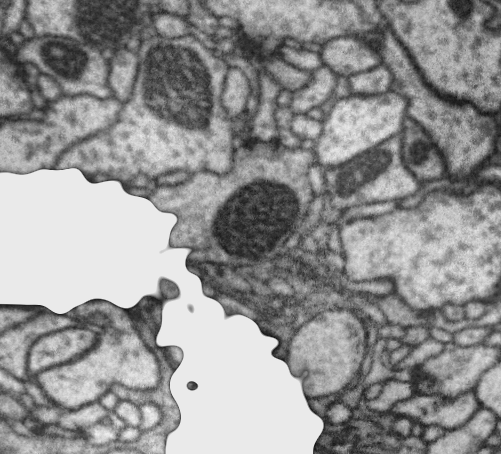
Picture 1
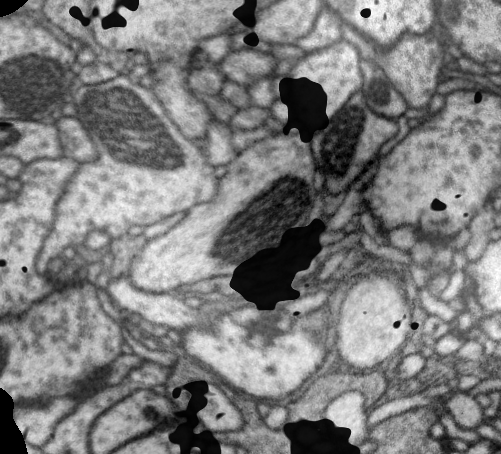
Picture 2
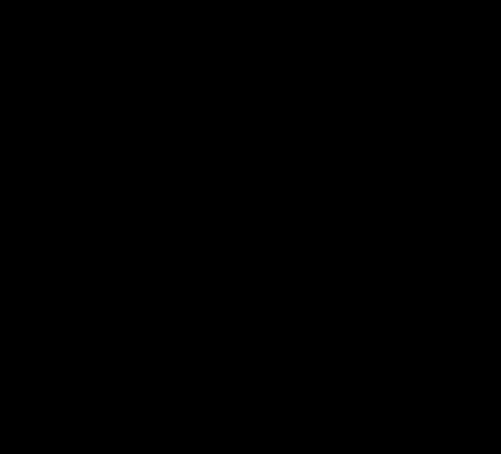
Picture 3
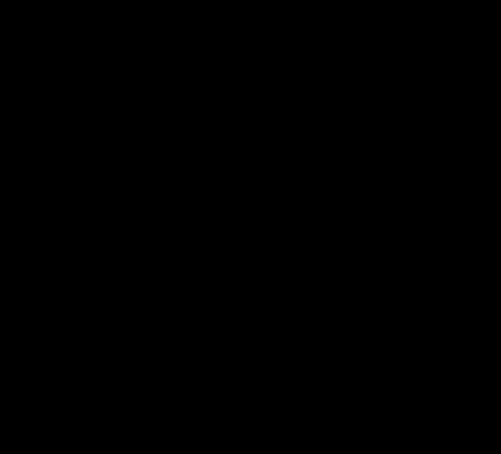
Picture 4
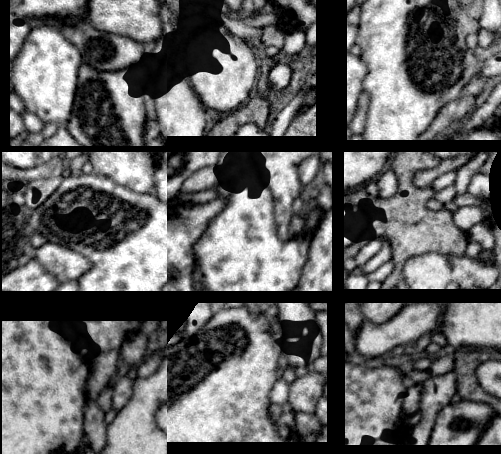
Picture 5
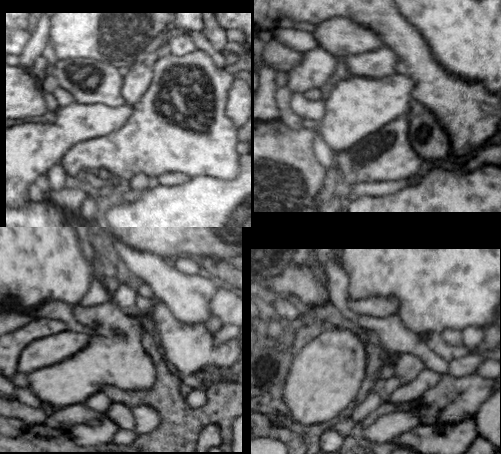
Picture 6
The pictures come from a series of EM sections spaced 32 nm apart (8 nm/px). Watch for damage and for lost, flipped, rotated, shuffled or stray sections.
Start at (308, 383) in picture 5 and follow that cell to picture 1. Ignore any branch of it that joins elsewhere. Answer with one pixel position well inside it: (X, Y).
(292, 78)

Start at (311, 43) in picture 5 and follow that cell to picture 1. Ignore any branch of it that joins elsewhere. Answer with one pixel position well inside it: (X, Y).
(403, 426)

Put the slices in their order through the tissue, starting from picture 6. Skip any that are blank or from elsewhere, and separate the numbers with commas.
6, 1, 2, 5

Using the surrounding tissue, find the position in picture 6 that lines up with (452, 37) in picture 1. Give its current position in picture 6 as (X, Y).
(467, 21)

